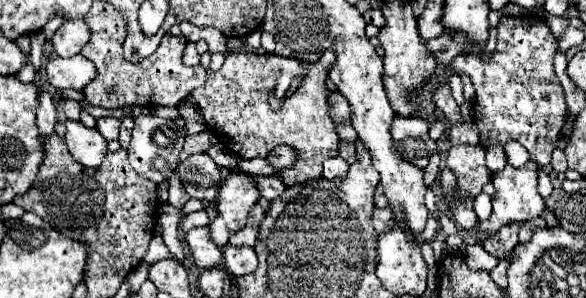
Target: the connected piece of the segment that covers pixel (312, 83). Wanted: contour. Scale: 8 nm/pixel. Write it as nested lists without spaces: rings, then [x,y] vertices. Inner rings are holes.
[[[188,21],[180,23],[180,29],[182,29],[182,35],[188,42],[197,42],[204,40],[208,43],[208,49],[212,53],[224,53],[224,65],[218,69],[218,71],[208,71],[208,79],[202,87],[194,89],[190,93],[190,97],[196,101],[206,125],[210,127],[210,131],[216,131],[218,133],[218,139],[220,143],[230,149],[232,153],[236,153],[238,157],[242,159],[254,159],[254,157],[268,157],[268,153],[278,147],[278,145],[288,145],[292,147],[298,157],[296,157],[296,163],[288,169],[282,169],[278,173],[278,177],[284,181],[284,185],[296,185],[296,183],[302,183],[302,181],[308,181],[308,179],[320,179],[322,177],[322,163],[324,159],[328,157],[336,157],[338,155],[338,145],[340,145],[340,137],[336,133],[336,123],[330,119],[328,115],[328,89],[326,89],[326,79],[328,79],[328,73],[332,69],[332,61],[334,61],[334,53],[324,53],[320,57],[320,61],[316,61],[316,65],[300,65],[300,61],[292,61],[292,59],[284,59],[284,57],[276,57],[274,53],[254,53],[254,51],[234,51],[230,53],[226,49],[226,37],[214,29],[214,27],[194,27],[190,25]],[[296,77],[304,77],[304,85],[290,97],[284,101],[284,105],[274,111],[270,105],[268,105],[268,93],[275,90],[276,86],[283,86],[283,91],[289,92],[292,81]]]

